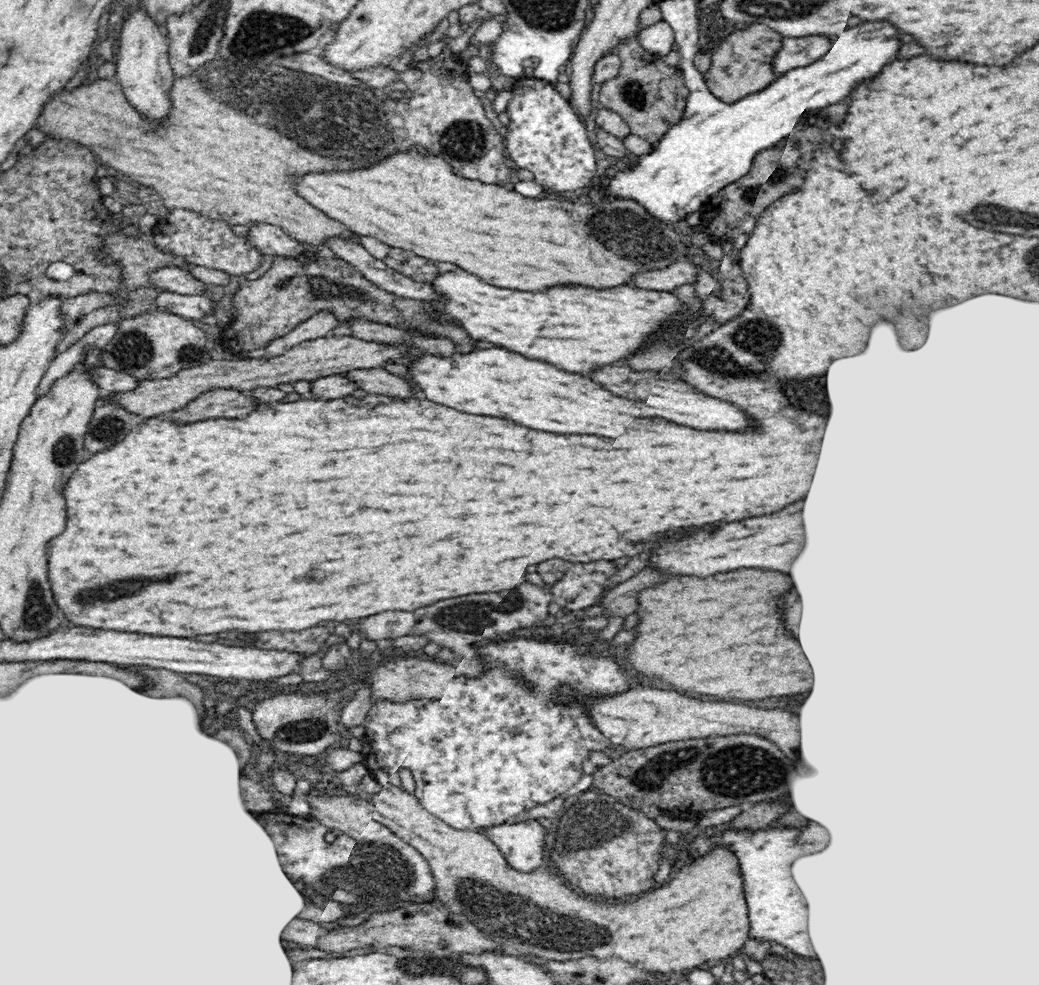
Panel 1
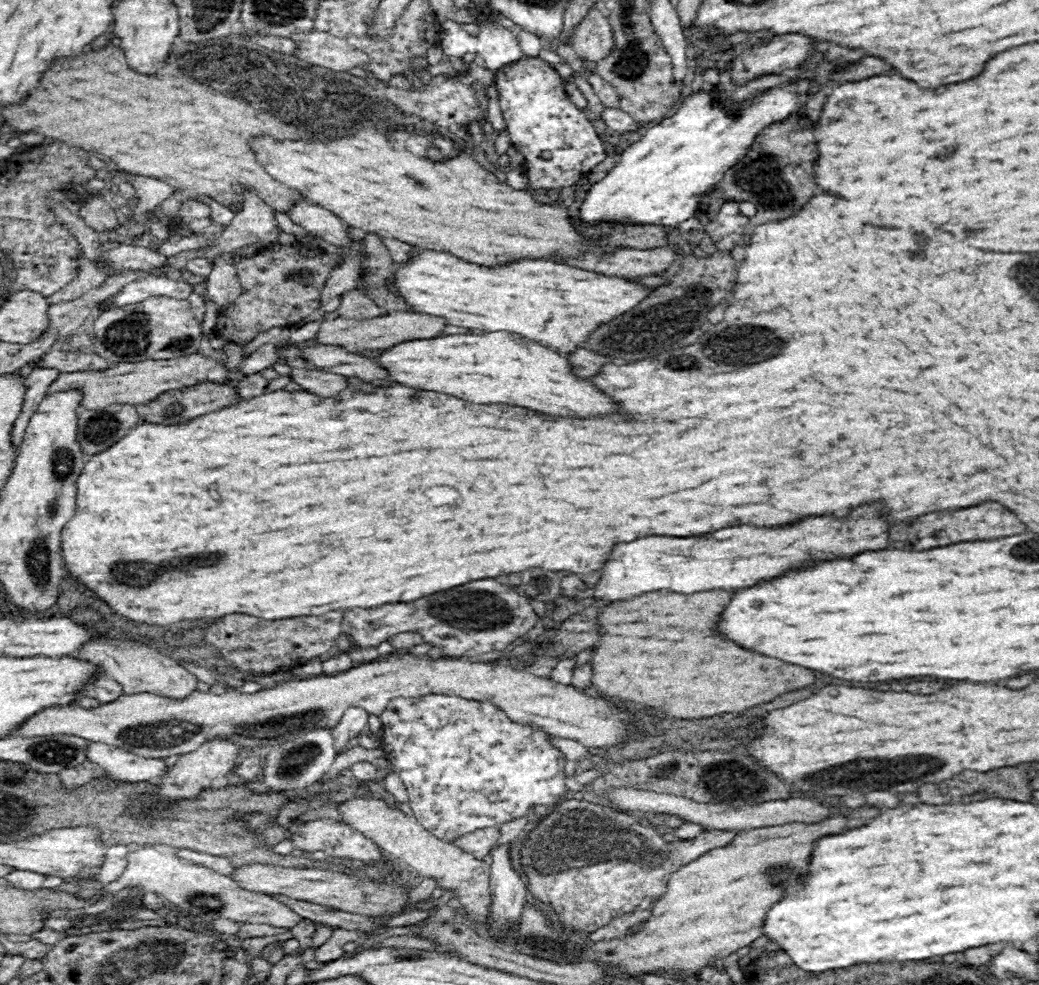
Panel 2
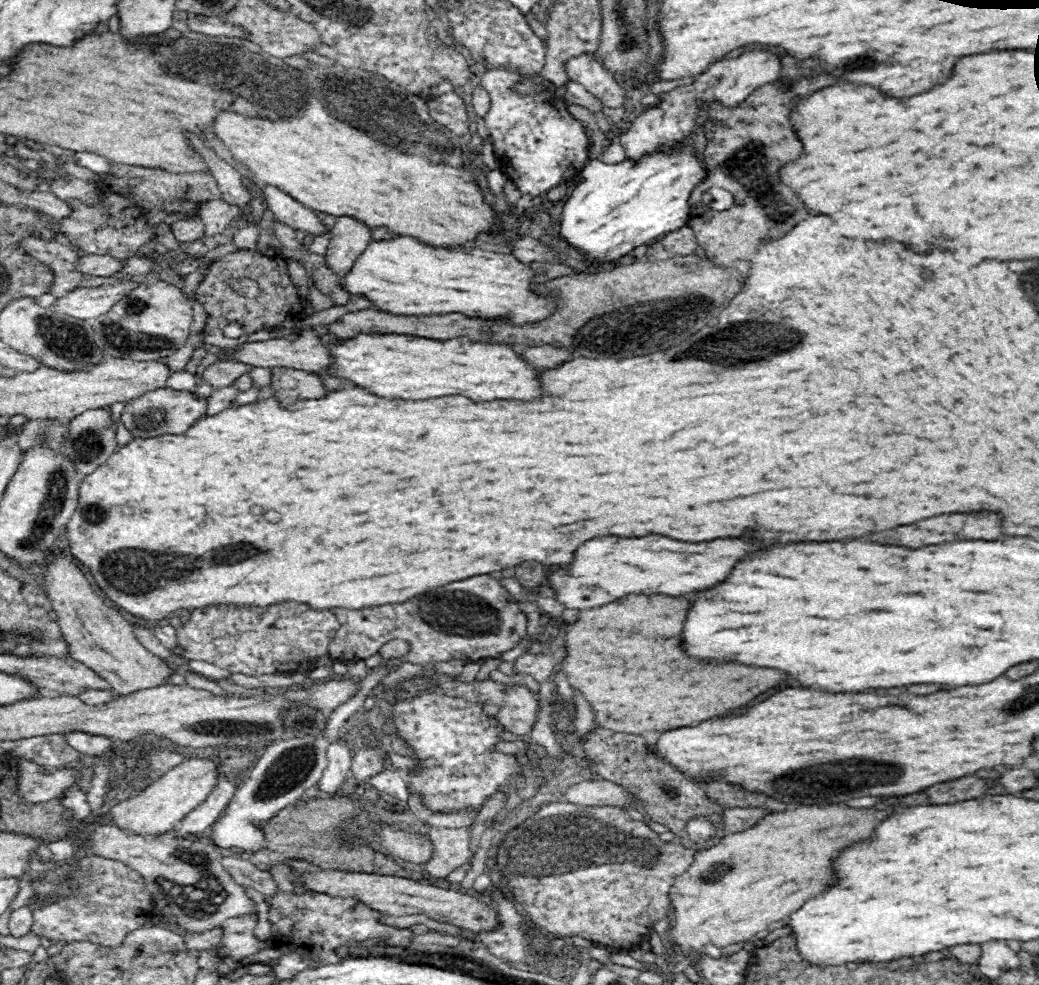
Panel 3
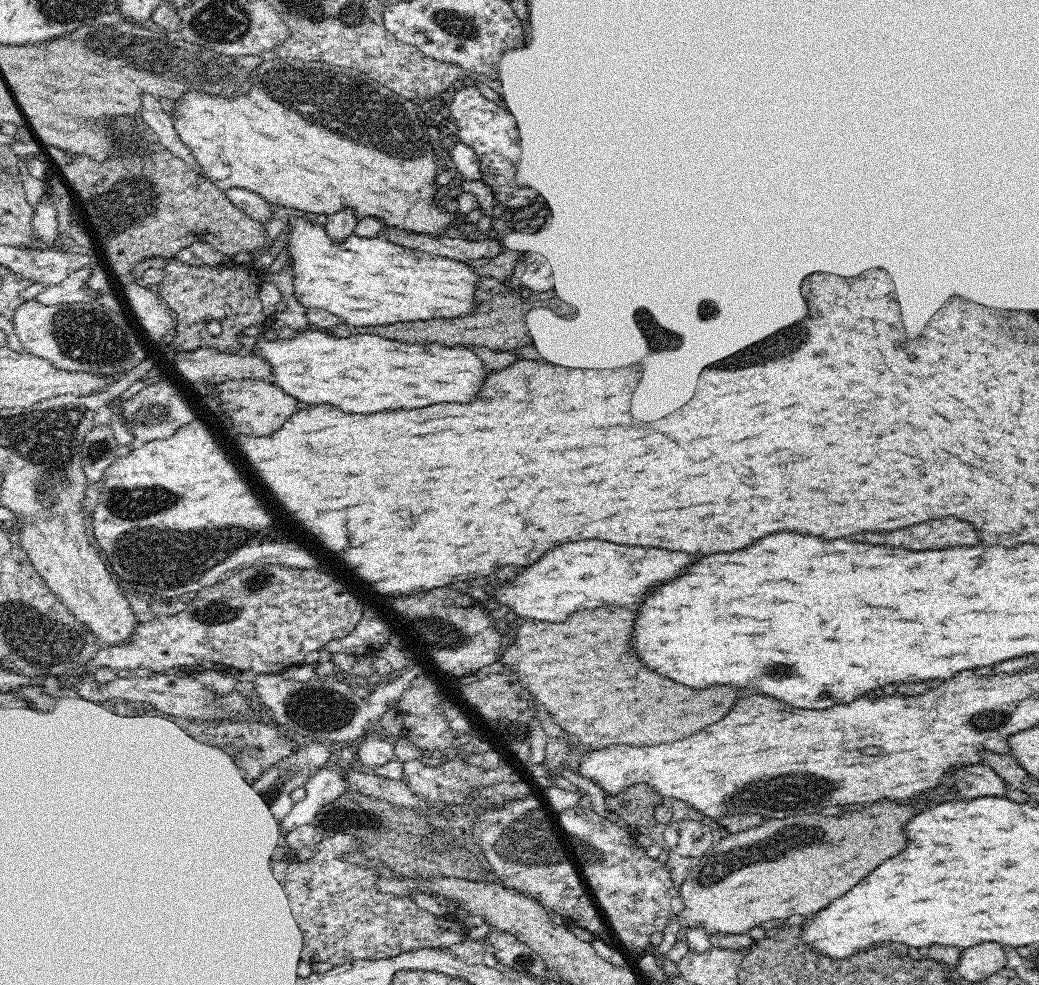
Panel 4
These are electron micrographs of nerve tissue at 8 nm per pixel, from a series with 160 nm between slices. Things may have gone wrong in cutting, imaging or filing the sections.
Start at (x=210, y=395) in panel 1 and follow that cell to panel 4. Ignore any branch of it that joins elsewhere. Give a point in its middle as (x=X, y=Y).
(x=155, y=413)

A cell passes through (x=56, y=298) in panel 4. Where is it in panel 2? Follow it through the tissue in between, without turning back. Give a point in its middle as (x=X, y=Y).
(x=136, y=292)

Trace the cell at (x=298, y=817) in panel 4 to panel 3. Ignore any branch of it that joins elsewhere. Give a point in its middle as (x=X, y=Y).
(x=339, y=758)

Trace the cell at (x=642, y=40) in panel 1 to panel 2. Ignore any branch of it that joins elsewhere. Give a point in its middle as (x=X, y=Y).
(x=664, y=17)

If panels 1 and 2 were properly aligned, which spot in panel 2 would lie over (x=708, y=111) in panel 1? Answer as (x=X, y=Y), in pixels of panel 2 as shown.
(x=715, y=99)

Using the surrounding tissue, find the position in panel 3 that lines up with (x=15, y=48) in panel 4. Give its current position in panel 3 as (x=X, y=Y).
(x=24, y=42)

